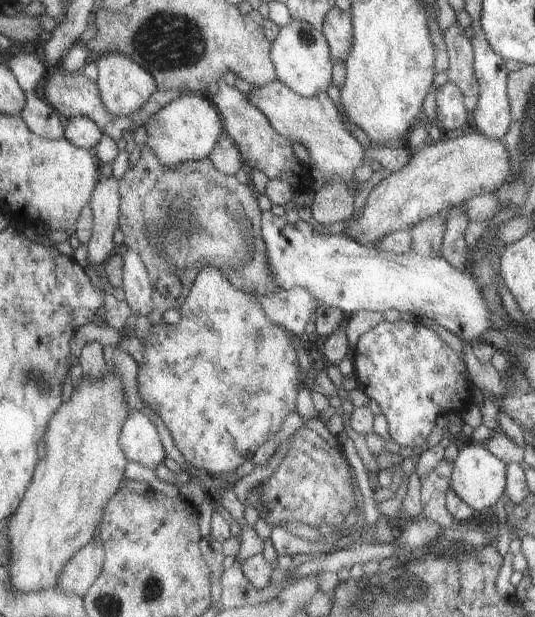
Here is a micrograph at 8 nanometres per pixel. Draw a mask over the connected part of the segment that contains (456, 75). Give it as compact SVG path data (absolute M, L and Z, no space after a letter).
M455 22L442 32L448 57L445 74L447 81L460 91L466 111L472 112L478 98L478 85L472 70L473 50L462 29Z

